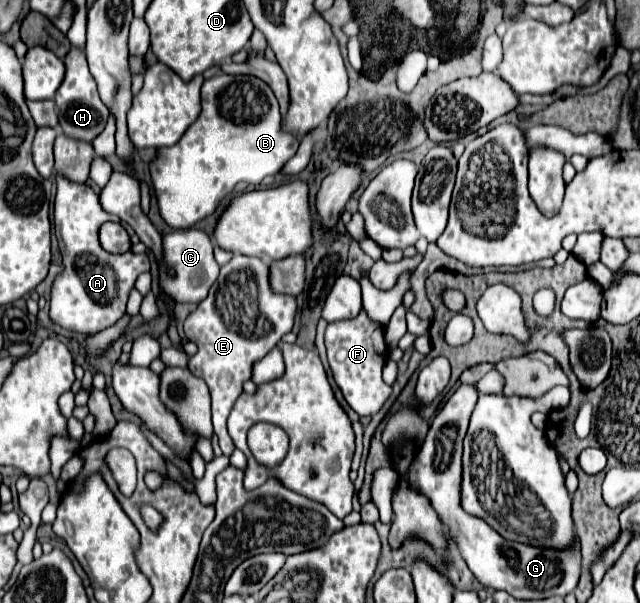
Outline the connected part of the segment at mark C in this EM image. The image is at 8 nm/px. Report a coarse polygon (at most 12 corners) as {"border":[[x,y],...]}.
{"border":[[197,228],[163,236],[159,286],[201,302],[219,276],[211,238]]}

